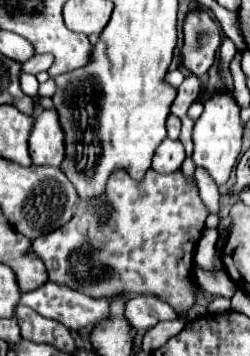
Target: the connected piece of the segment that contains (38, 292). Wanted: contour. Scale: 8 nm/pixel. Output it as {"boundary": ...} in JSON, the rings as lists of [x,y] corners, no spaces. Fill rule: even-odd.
{"boundary":[[[48,281],[46,285],[24,293],[20,303],[32,307],[40,315],[60,321],[72,333],[80,333],[88,325],[96,325],[110,315],[110,303],[106,299],[90,299],[80,291]]]}

